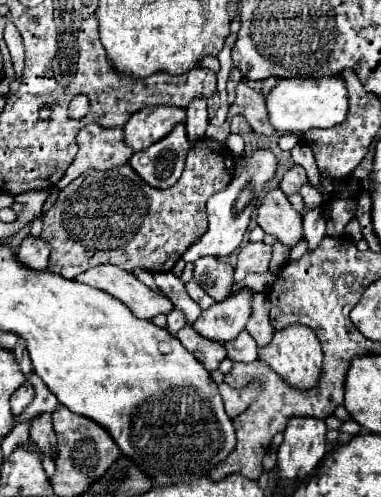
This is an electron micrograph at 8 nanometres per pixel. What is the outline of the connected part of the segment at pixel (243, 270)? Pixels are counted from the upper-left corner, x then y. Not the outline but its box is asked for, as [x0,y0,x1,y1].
[235,242,271,282]

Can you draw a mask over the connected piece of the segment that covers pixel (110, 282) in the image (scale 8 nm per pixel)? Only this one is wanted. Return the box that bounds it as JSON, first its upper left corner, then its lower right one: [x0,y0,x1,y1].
[75,264,173,320]

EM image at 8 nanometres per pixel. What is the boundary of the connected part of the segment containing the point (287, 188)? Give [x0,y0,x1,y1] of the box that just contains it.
[279,164,307,196]

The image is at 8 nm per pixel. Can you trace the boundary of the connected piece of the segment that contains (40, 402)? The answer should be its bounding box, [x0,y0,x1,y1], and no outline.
[15,371,59,422]

